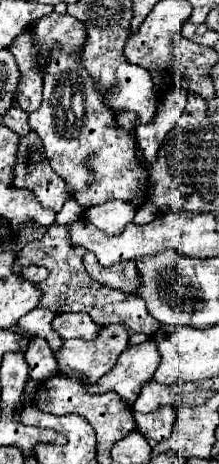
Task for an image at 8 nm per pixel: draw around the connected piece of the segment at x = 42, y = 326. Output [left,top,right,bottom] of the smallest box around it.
[18,307,64,355]

